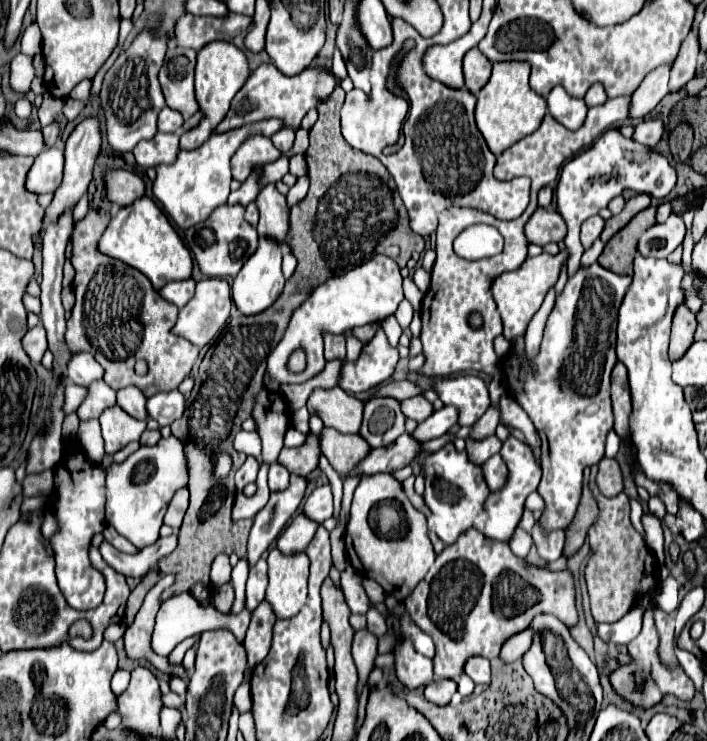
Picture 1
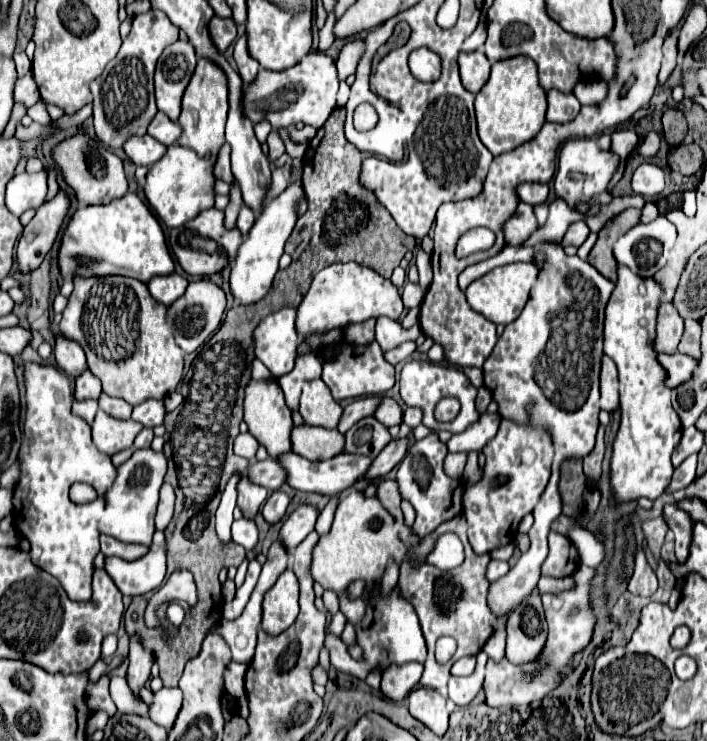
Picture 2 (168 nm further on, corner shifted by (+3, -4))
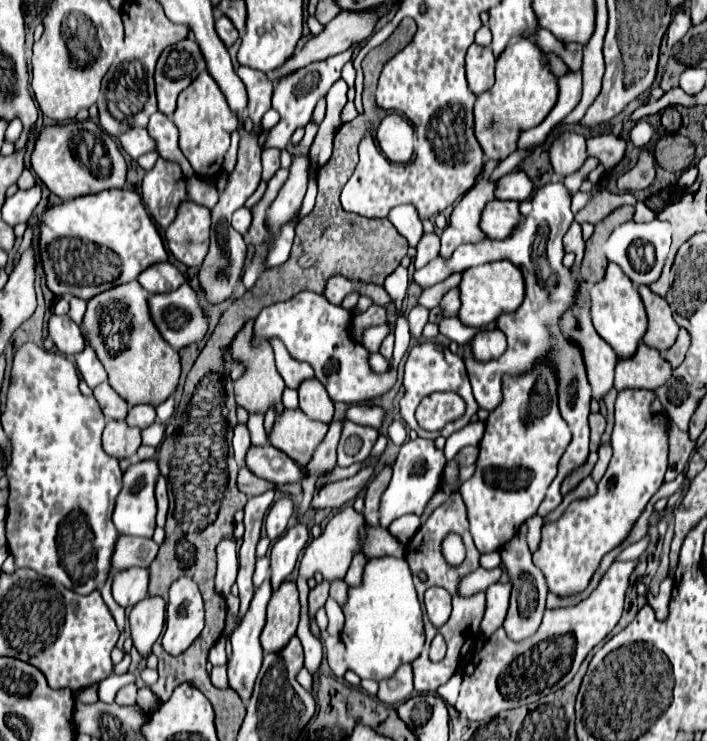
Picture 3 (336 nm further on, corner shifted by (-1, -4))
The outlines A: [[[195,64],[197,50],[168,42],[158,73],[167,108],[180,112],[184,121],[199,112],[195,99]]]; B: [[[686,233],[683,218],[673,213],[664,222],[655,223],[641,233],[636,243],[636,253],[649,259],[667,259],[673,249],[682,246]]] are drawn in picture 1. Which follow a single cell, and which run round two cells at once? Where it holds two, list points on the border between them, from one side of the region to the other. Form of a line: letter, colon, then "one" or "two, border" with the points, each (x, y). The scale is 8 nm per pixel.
A: one
B: one

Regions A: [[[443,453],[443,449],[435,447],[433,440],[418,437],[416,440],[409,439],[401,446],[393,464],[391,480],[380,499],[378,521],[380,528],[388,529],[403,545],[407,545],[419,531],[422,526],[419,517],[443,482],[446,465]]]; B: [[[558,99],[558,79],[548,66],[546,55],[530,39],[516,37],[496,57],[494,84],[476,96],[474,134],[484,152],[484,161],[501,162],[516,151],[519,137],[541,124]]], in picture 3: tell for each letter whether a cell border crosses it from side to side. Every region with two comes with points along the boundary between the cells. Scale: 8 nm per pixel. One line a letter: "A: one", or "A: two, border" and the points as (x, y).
A: two, border (419, 516), (407, 513), (398, 517), (388, 528)
B: one

